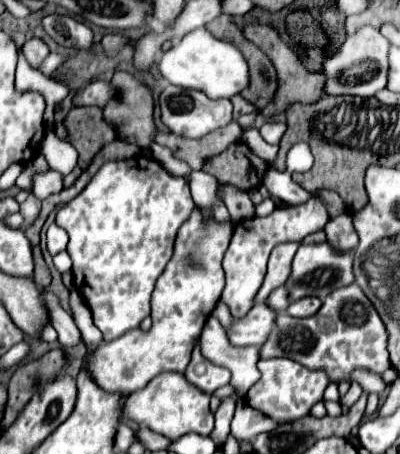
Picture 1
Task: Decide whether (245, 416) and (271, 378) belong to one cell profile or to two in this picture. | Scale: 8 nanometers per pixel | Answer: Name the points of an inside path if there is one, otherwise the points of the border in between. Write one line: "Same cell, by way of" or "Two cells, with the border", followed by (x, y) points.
Two cells, with the border (243, 399), (250, 407), (273, 417), (275, 420), (279, 420), (279, 422), (292, 421)

